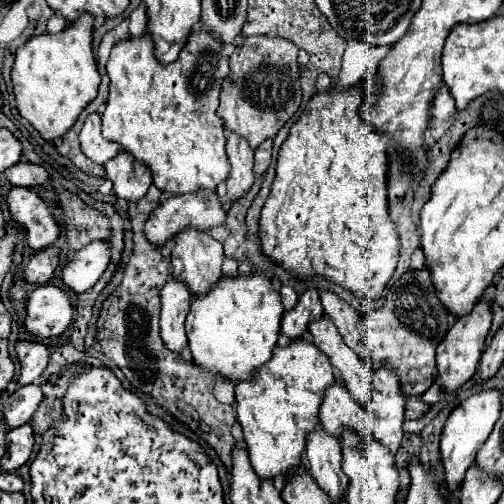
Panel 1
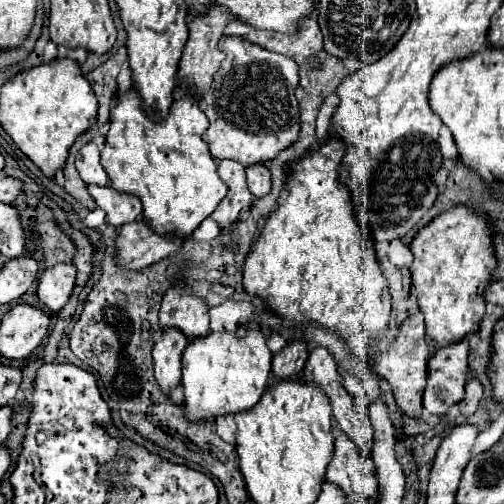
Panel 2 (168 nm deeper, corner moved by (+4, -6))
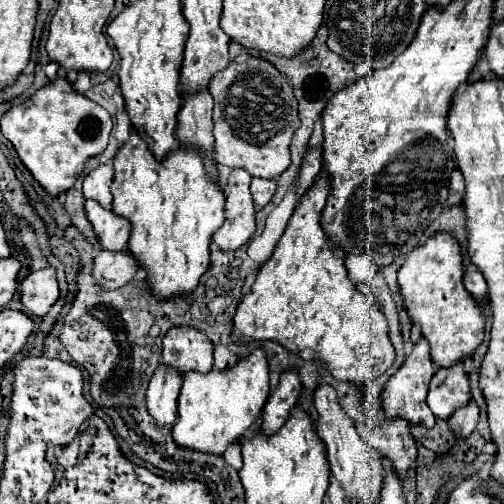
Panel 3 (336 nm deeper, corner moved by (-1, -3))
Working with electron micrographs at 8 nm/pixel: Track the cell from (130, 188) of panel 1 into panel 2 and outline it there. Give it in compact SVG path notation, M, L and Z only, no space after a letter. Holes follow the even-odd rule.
M88 186L88 192L96 204L106 210L106 220L112 226L134 222L142 212L142 202L138 202L134 194L118 194L118 190L110 190L110 186Z

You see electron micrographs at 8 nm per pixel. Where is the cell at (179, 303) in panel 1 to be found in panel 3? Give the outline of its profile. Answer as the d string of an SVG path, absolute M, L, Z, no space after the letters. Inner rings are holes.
M159 367L147 389L147 413L157 427L171 427L177 421L177 397L183 377L169 367Z

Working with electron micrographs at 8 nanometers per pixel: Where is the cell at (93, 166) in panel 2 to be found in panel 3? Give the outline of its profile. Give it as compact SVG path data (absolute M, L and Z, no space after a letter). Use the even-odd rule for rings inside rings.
M99 165L95 171L91 171L83 181L83 197L95 199L101 207L111 209L111 183L113 183L113 165Z

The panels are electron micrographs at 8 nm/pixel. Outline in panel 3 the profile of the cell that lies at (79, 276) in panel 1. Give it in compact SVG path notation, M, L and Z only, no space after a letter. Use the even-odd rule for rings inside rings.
M45 267L23 277L19 283L19 295L29 313L43 317L59 297L55 269Z

